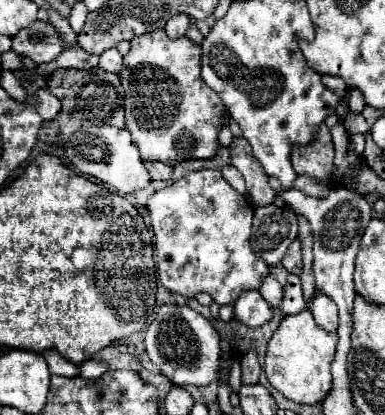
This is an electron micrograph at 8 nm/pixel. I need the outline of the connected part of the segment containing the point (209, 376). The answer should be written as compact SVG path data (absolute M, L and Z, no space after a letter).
M160 306L146 330L146 352L162 374L178 386L208 386L220 372L220 334L200 312L190 306Z

